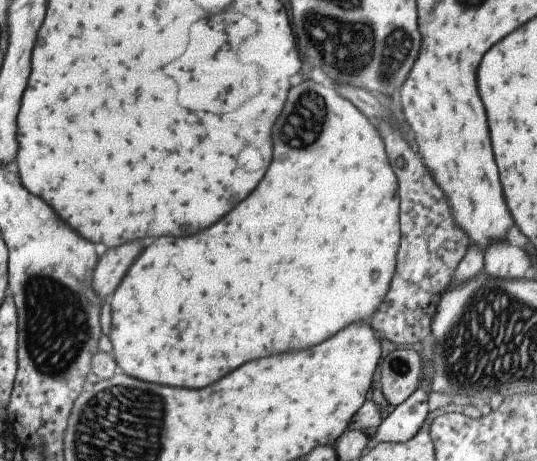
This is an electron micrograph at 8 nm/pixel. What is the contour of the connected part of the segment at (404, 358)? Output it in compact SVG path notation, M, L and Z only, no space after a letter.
M397 348L383 358L380 366L381 394L387 405L397 406L417 388L420 356L412 348Z

